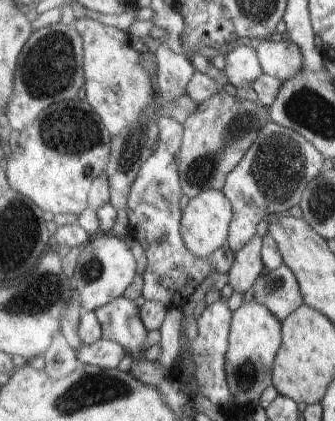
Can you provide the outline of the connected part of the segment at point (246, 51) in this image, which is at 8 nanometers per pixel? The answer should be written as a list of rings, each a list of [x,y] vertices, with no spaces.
[[[243,42],[227,56],[226,74],[236,87],[253,86],[265,73],[259,51],[248,42]]]

